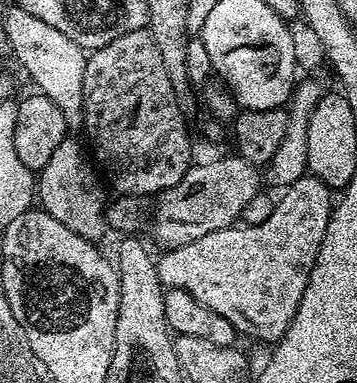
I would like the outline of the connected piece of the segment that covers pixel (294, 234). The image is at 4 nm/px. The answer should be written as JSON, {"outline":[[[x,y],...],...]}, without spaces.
{"outline":[[[312,176],[295,180],[290,186],[284,187],[282,194],[285,195],[276,199],[274,212],[261,224],[234,224],[219,232],[207,232],[207,236],[199,236],[199,240],[191,240],[191,244],[166,249],[165,255],[156,259],[162,286],[191,292],[191,296],[195,296],[195,300],[199,300],[208,310],[219,312],[219,316],[231,320],[238,335],[245,337],[246,334],[257,342],[276,344],[287,332],[299,308],[299,300],[303,300],[311,268],[319,256],[319,248],[335,205],[329,186]]]}

